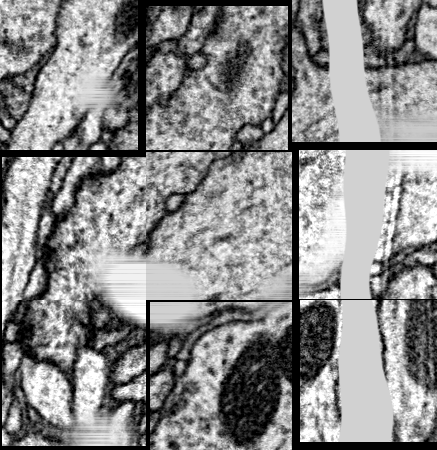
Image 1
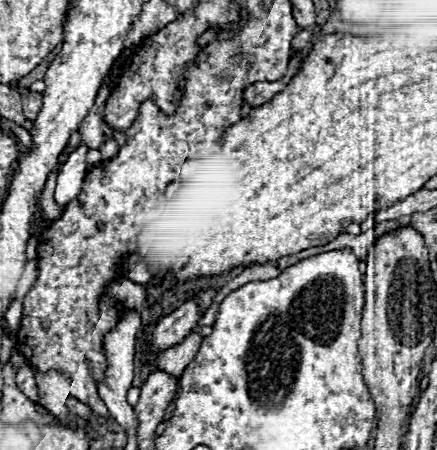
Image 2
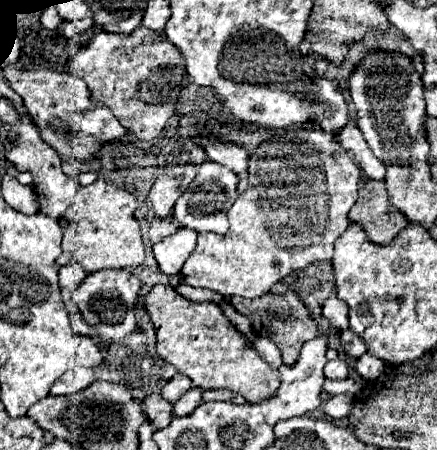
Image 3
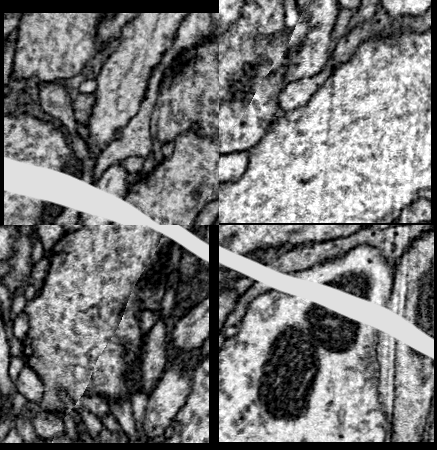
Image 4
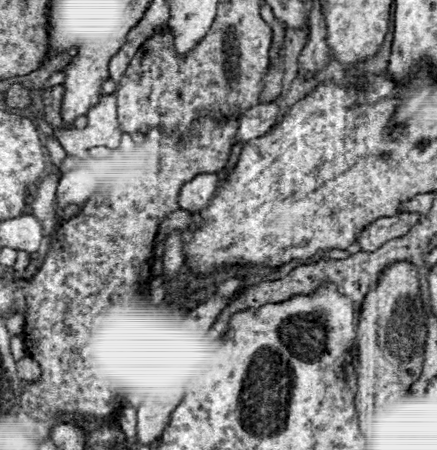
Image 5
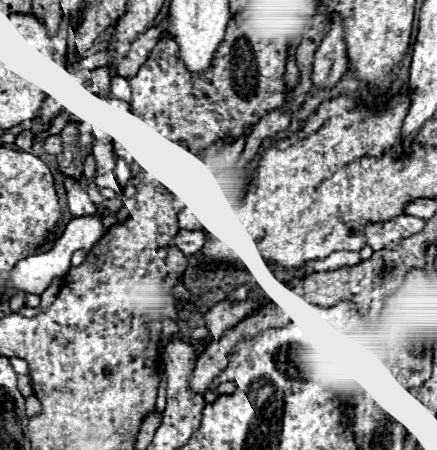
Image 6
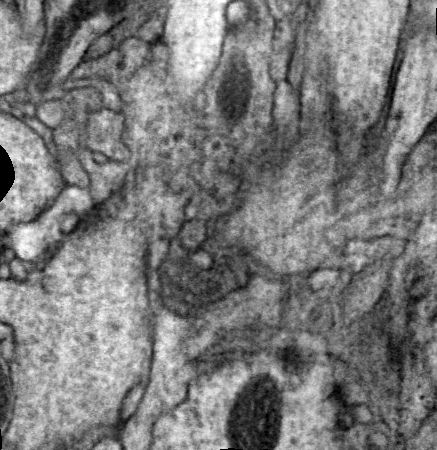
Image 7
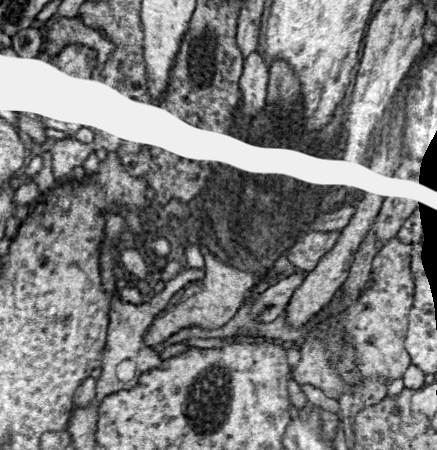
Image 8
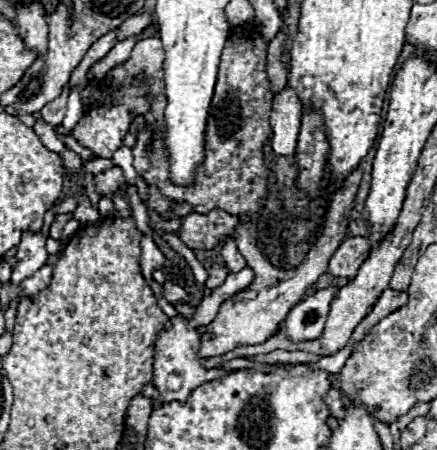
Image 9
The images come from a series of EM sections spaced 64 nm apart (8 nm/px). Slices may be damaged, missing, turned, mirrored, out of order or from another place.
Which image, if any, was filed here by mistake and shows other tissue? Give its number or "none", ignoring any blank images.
3

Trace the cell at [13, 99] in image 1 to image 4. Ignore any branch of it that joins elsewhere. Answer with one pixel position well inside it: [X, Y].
[82, 104]

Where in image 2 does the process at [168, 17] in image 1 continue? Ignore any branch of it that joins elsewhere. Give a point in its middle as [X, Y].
[155, 16]

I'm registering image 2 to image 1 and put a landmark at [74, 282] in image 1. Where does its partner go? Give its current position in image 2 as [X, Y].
[69, 272]

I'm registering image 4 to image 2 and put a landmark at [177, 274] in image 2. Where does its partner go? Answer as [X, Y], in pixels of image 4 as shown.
[194, 275]

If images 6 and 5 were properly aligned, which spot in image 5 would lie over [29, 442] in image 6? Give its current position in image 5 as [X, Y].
[21, 402]

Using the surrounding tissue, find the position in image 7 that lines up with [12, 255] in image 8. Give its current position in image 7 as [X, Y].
[56, 268]

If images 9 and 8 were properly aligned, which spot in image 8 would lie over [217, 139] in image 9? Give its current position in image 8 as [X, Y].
[186, 93]

